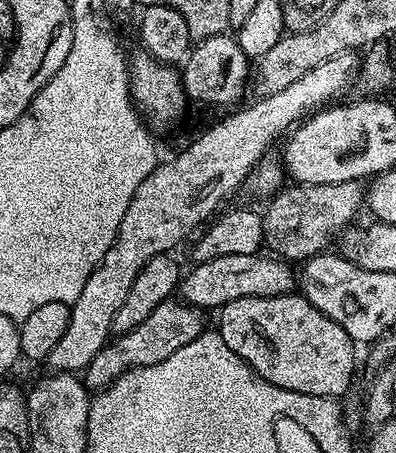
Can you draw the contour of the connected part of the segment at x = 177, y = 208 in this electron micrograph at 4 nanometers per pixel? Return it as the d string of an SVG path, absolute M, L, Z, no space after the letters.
M355 51L343 52L334 58L326 58L326 62L318 62L314 70L306 70L302 78L290 82L290 86L283 90L265 95L260 98L264 100L256 100L245 108L232 110L237 112L210 125L173 160L157 163L142 186L134 190L134 198L130 198L130 206L126 206L126 214L122 214L122 226L110 250L97 260L96 267L87 273L82 290L75 293L70 304L70 326L66 334L62 334L58 346L50 350L46 361L52 372L83 373L94 354L98 354L113 335L112 319L118 314L122 302L126 302L126 294L130 294L138 270L142 270L150 258L171 253L171 248L178 247L192 231L195 233L213 217L221 207L219 204L252 174L275 136L284 131L287 133L304 117L335 101L332 100L335 96L342 95L357 75L356 56Z

